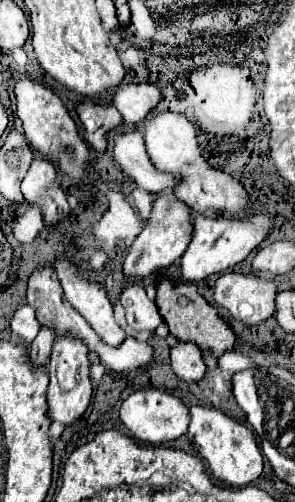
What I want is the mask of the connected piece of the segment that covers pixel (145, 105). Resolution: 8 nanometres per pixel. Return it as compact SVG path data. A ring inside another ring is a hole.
M128 82L116 86L112 104L120 112L126 124L138 124L158 104L160 92L150 82Z

